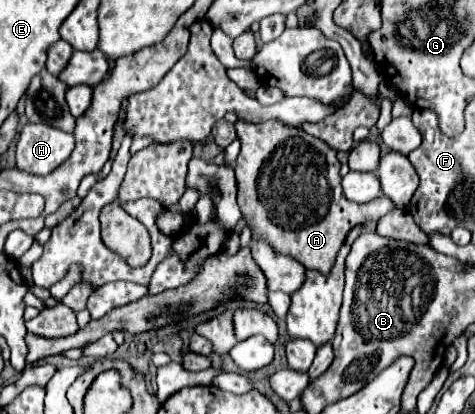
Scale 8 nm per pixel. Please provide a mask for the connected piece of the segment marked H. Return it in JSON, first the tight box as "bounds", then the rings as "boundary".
{"bounds":[16,124,74,176],"boundary":[[[26,124],[16,146],[16,168],[46,176],[74,150],[74,136],[44,124]]]}

